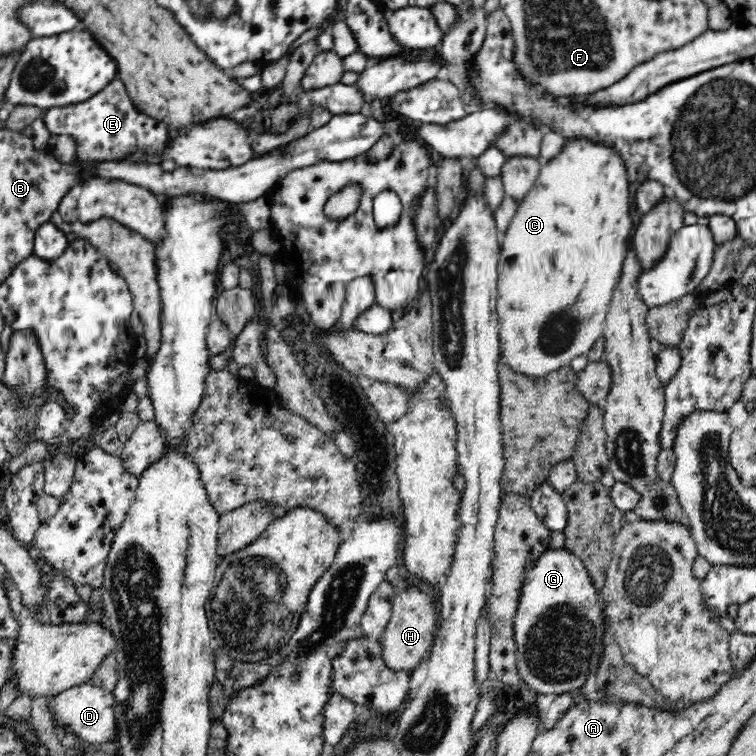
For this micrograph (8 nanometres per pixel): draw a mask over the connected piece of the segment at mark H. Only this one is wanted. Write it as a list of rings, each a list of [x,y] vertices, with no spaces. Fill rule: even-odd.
[[[422,585],[407,586],[397,594],[386,631],[379,638],[382,644],[382,658],[387,667],[394,670],[412,671],[434,645],[438,625],[438,607],[440,604],[432,598],[430,592],[424,592]]]

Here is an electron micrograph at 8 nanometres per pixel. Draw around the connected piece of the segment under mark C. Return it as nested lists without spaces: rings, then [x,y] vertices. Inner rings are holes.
[[[584,136],[566,138],[563,145],[562,152],[558,152],[552,160],[542,163],[533,187],[521,201],[517,201],[514,218],[502,240],[498,261],[497,311],[500,322],[501,355],[504,363],[508,363],[515,372],[522,372],[523,375],[541,377],[557,371],[562,366],[568,366],[576,356],[587,354],[593,344],[603,335],[607,310],[612,302],[614,290],[622,278],[622,266],[624,266],[624,258],[628,252],[630,234],[635,229],[632,214],[630,214],[631,180],[628,178],[622,154],[614,146],[607,146],[606,143],[586,139]]]

